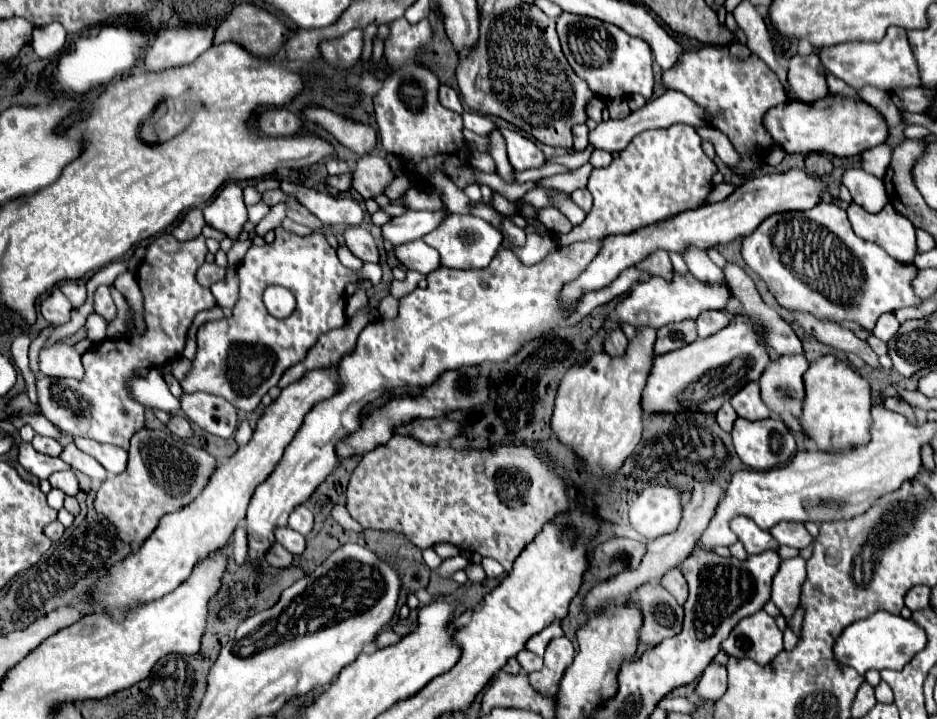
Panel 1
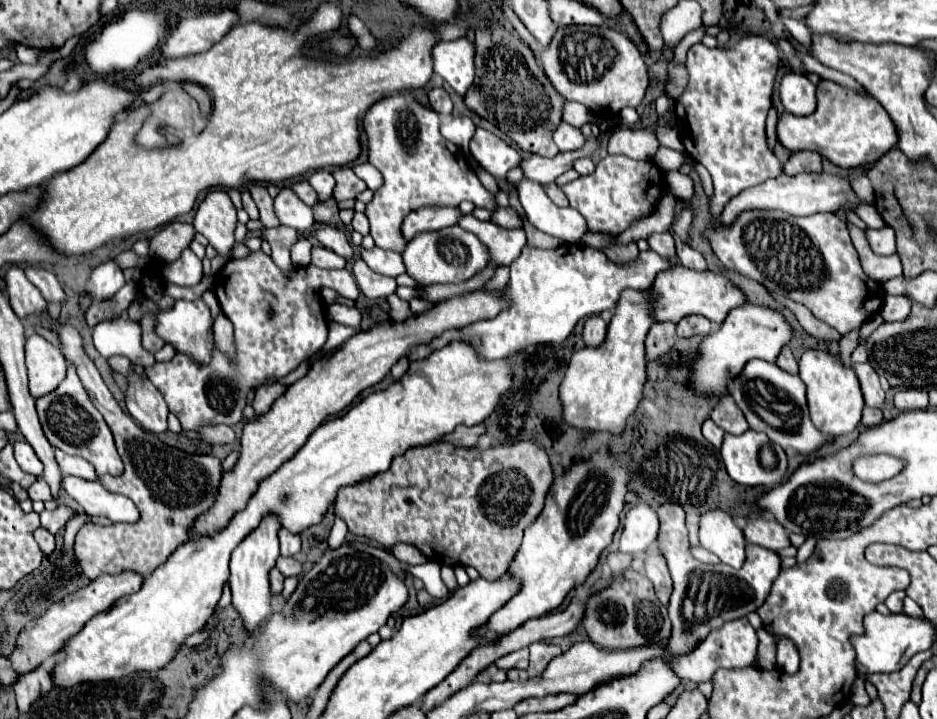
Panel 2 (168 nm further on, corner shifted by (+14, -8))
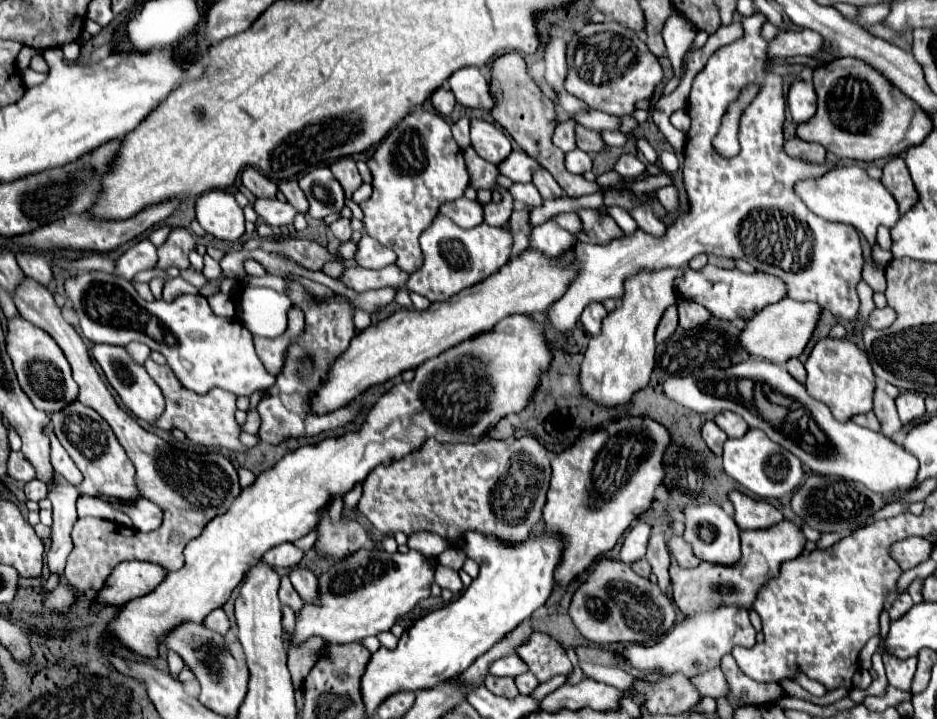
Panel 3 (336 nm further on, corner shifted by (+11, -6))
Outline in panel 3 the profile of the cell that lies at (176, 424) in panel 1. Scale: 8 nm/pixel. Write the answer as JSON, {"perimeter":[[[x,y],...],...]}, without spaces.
{"perimeter":[[[93,345],[91,349],[91,357],[101,365],[109,385],[117,391],[117,395],[121,397],[123,405],[127,409],[131,409],[135,413],[135,417],[147,421],[147,423],[153,423],[163,407],[165,407],[165,401],[163,401],[163,393],[161,389],[157,387],[157,383],[149,377],[149,373],[145,371],[145,367],[141,363],[137,363],[127,351],[125,347],[115,347],[115,345]]]}

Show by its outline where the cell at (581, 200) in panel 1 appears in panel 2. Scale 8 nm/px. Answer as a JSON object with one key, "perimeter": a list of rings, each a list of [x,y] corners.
{"perimeter":[[[550,183],[550,185],[546,185],[544,187],[546,189],[546,193],[548,193],[548,197],[558,205],[558,207],[568,207],[568,201],[566,201],[566,195],[560,191],[560,187],[556,185],[556,183]]]}

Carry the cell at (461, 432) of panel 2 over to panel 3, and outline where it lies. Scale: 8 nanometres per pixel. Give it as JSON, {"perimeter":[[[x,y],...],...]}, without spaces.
{"perimeter":[[[503,419],[503,421],[499,421],[497,423],[497,427],[493,427],[487,435],[489,437],[495,437],[495,439],[509,439],[509,437],[513,437],[513,427],[511,427],[511,423],[509,423],[509,419]]]}

